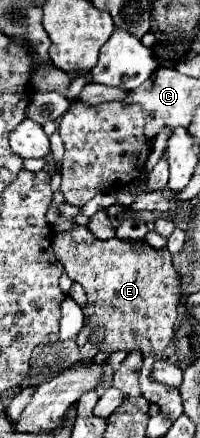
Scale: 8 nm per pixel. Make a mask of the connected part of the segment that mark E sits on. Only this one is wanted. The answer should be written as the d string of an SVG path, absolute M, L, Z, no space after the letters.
M78 225L72 233L56 233L54 253L64 265L66 275L80 283L88 295L88 305L82 309L92 329L104 325L106 339L102 351L132 351L140 349L144 357L144 369L140 373L140 389L146 401L160 407L160 413L174 422L183 414L182 399L178 389L156 385L150 379L152 365L162 359L164 349L176 333L180 279L172 267L172 255L168 249L154 249L146 241L100 241L88 227Z

